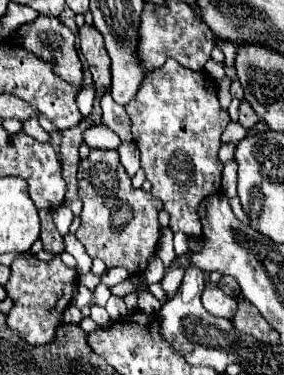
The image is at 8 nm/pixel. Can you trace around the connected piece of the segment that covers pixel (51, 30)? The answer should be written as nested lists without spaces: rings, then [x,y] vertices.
[[[38,16],[32,24],[24,24],[20,34],[26,50],[52,62],[58,76],[66,82],[82,86],[82,64],[74,48],[74,34],[58,18]]]

